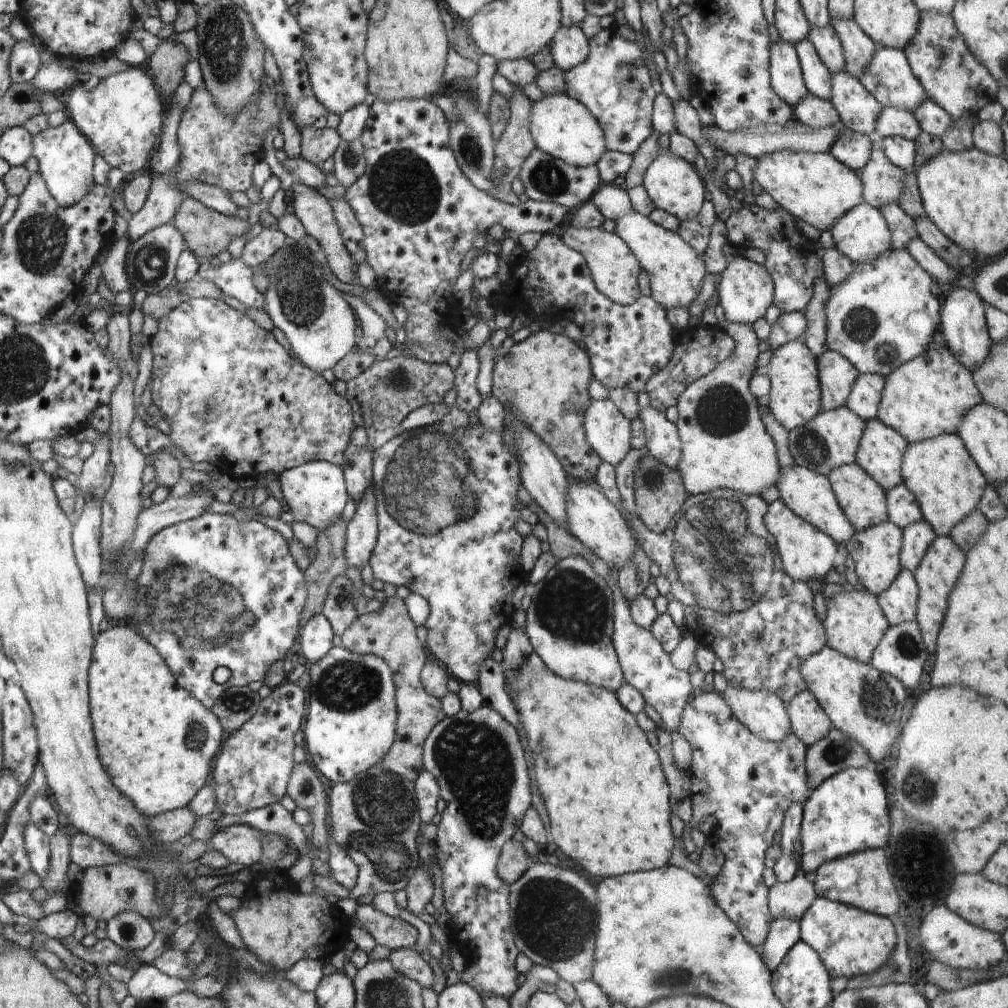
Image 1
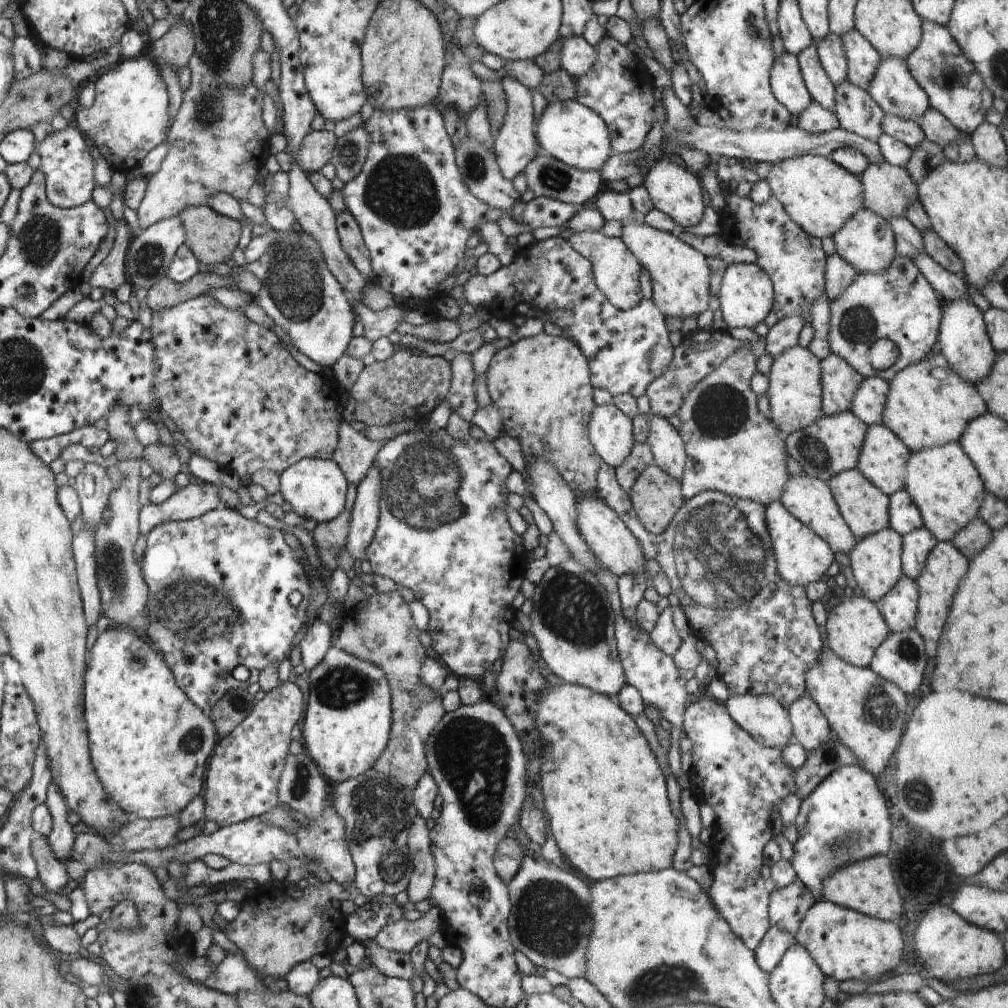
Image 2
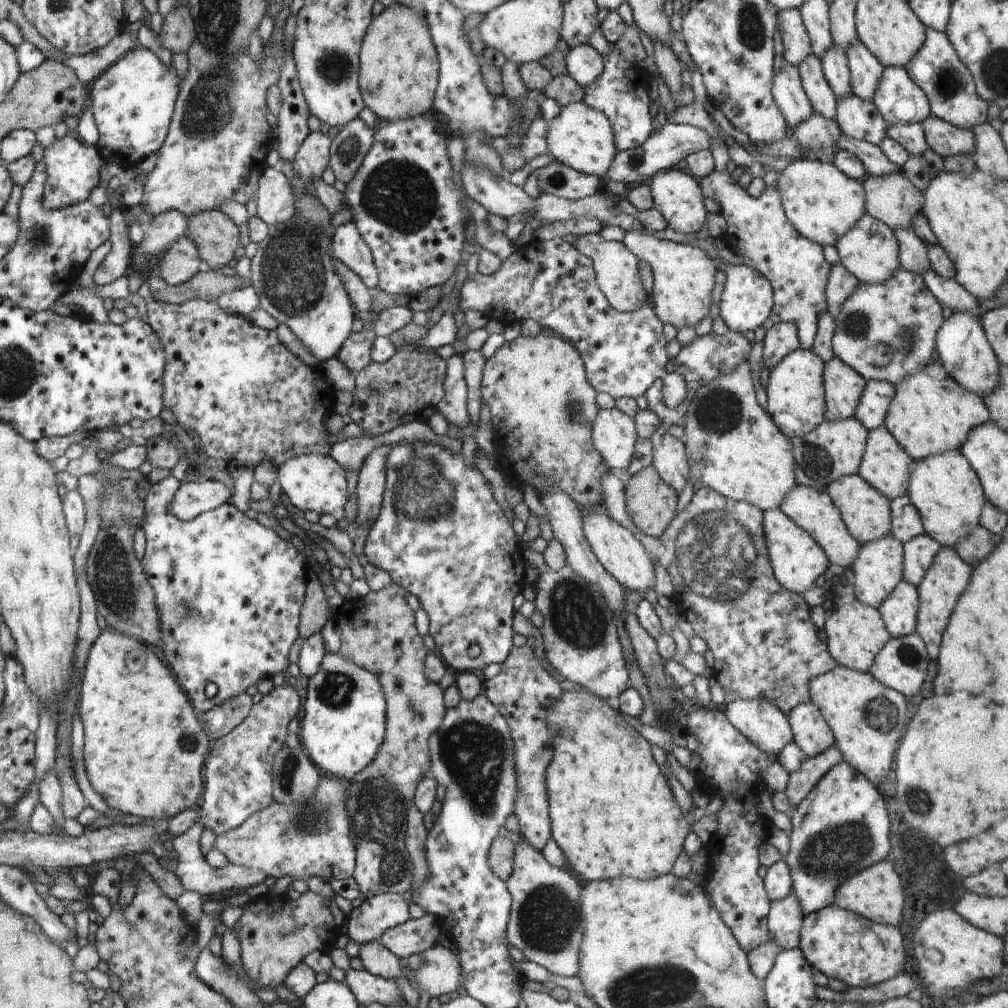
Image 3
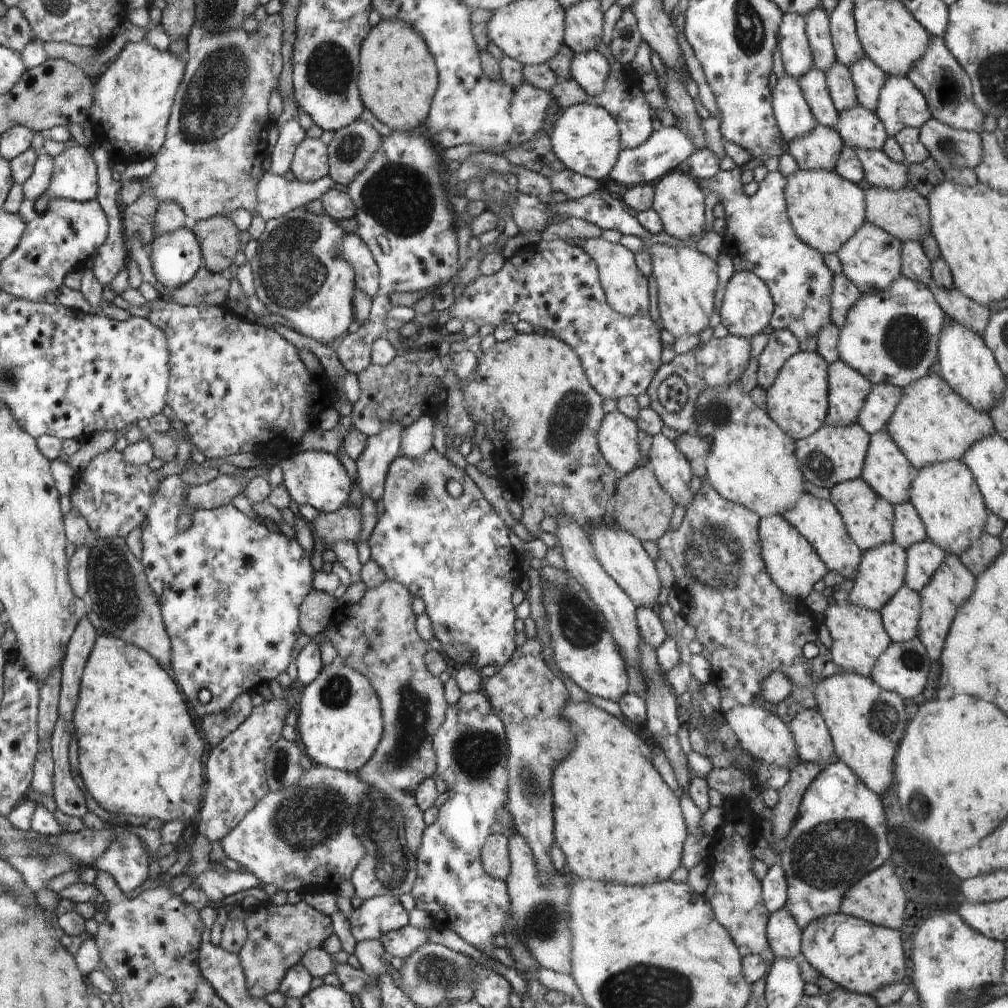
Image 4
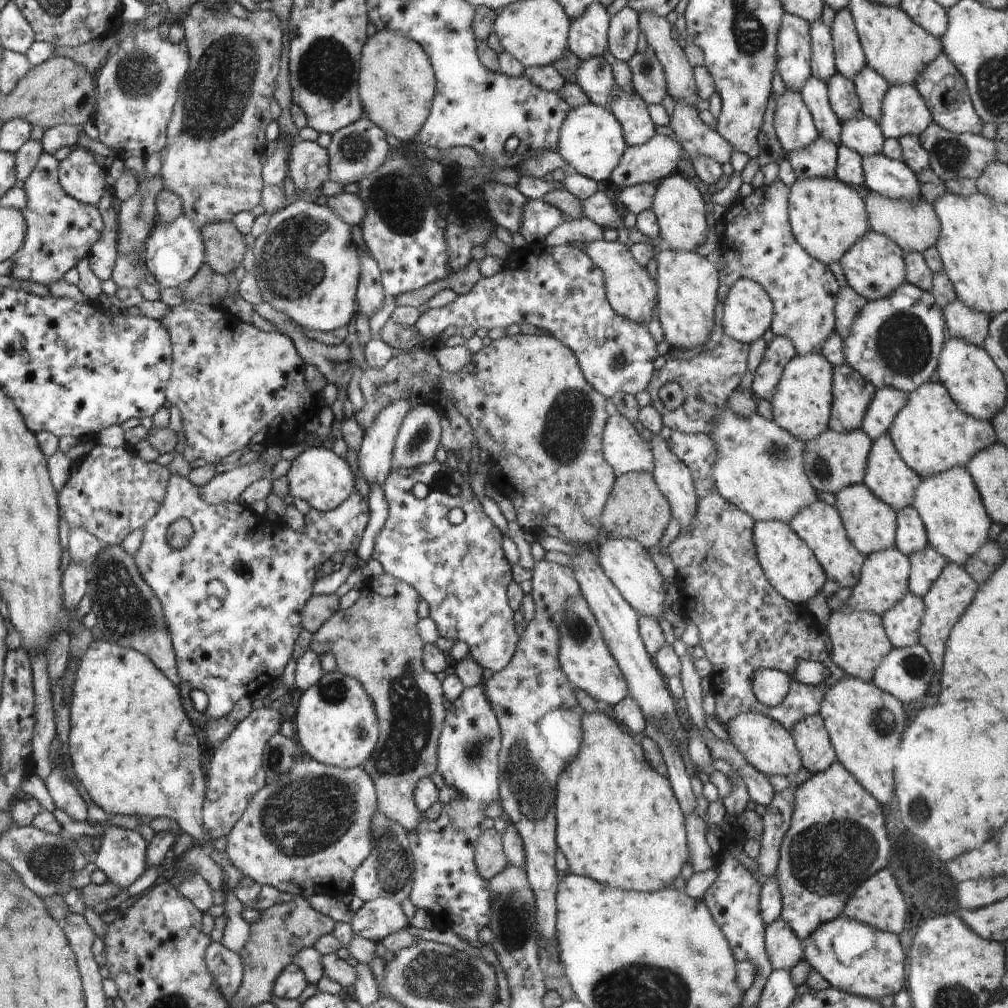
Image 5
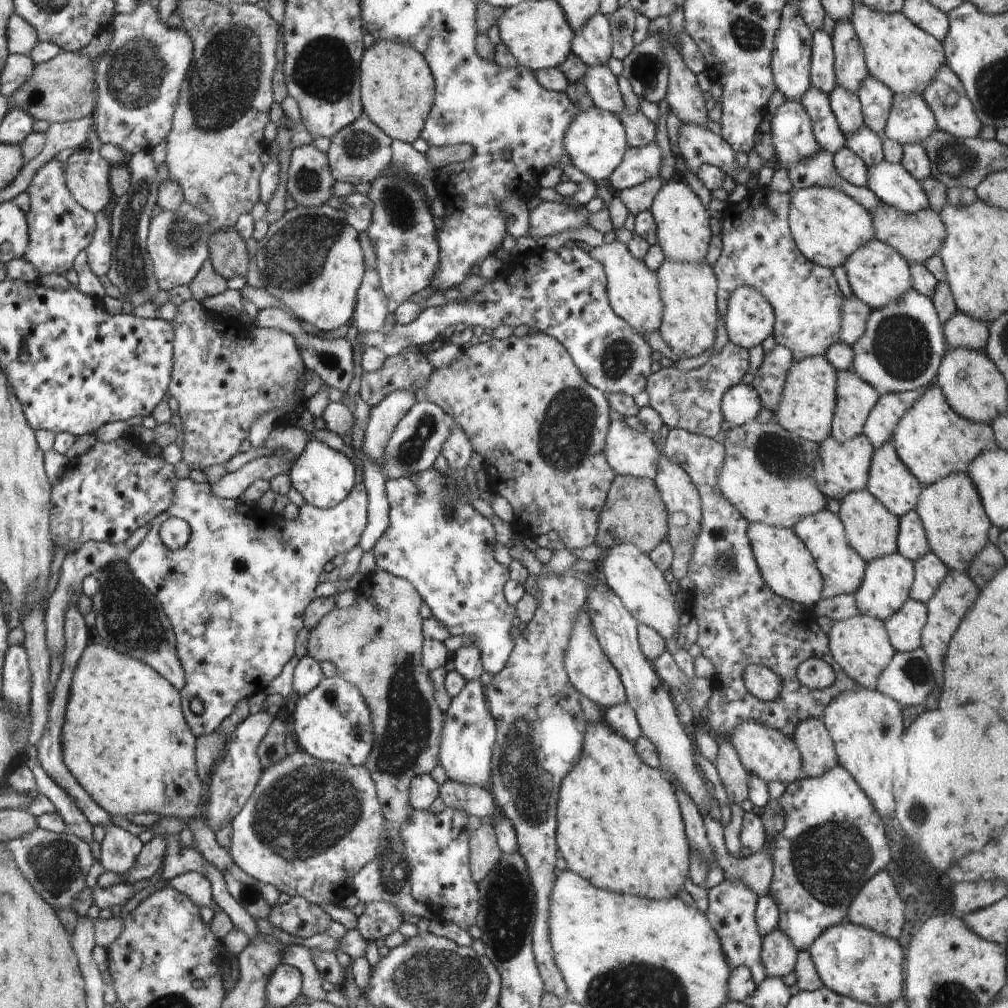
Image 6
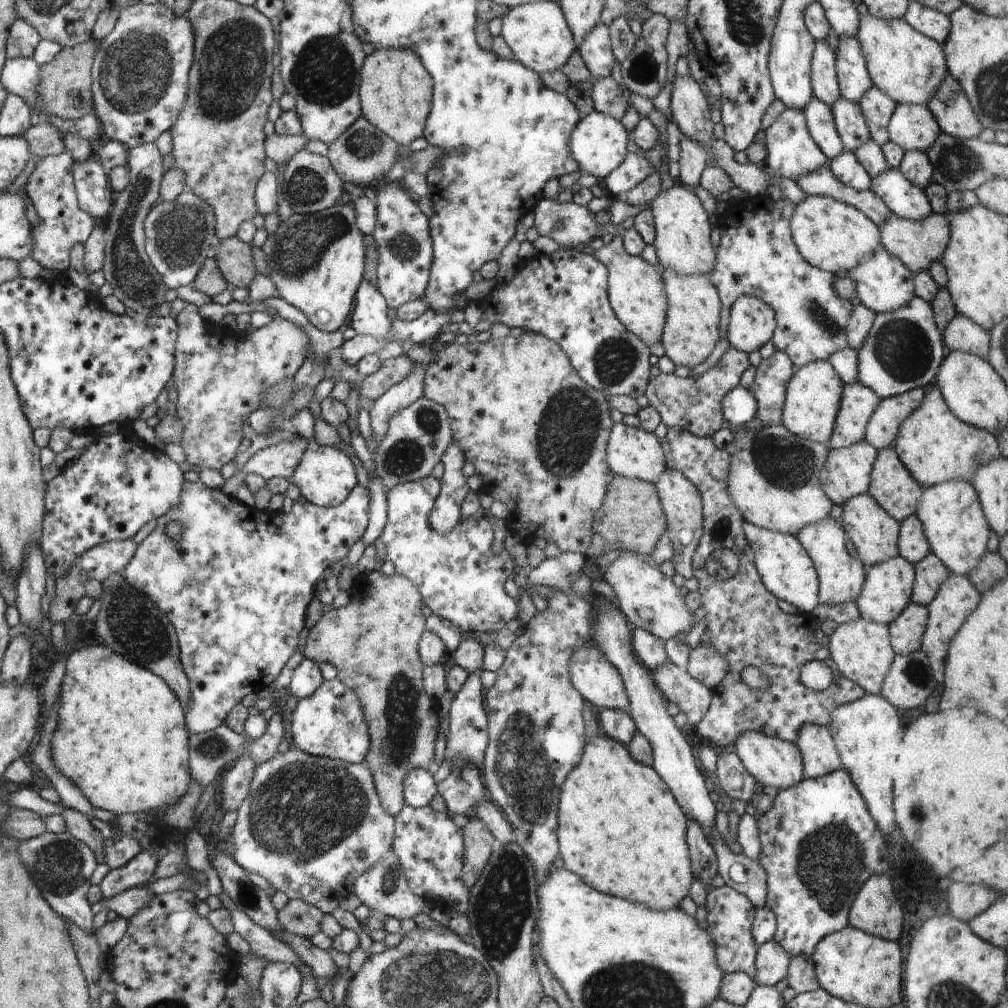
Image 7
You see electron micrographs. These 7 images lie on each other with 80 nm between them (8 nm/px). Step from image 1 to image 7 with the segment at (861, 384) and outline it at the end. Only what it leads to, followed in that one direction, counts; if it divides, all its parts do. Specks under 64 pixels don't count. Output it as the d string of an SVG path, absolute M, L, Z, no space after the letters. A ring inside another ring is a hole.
M920 387L898 396L880 399L869 418L865 440L877 451L894 445L900 425L921 405L925 394Z

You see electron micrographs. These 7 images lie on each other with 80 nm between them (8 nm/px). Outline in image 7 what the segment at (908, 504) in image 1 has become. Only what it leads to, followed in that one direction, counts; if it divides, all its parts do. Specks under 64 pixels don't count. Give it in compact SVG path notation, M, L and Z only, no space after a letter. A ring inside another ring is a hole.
M914 515L899 523L899 555L915 565L931 552L922 523Z

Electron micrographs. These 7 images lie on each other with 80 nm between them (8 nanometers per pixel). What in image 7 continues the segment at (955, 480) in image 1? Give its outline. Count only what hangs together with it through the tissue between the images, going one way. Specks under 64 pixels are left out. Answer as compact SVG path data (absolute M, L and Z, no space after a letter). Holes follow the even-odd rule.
M960 479L924 489L915 514L922 523L931 552L950 573L968 576L988 552L991 528L971 482Z

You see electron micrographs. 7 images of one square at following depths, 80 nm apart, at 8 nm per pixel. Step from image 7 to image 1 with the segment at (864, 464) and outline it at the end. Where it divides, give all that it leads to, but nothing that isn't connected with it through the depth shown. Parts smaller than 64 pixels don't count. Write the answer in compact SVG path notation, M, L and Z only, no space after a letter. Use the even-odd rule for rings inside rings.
M848 407L822 411L789 432L789 451L796 465L806 467L827 477L832 469L855 462L855 454L863 435L865 422Z

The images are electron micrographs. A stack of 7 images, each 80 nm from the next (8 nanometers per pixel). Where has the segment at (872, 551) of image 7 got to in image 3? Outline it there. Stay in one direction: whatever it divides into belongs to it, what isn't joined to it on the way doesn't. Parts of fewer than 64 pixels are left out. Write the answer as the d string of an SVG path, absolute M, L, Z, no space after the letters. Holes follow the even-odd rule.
M859 474L837 478L827 486L827 493L840 511L848 532L860 546L891 534L891 500L870 486Z

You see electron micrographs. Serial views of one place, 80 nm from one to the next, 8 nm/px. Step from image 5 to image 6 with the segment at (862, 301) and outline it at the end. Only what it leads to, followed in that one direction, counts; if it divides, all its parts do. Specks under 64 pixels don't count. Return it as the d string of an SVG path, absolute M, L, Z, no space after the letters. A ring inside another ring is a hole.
M858 298L843 300L843 319L840 331L842 341L852 346L865 333L871 310Z

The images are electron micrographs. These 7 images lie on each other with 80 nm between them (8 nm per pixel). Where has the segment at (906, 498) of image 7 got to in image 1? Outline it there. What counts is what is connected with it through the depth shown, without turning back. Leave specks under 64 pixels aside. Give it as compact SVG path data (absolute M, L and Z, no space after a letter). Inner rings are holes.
M872 419L865 422L855 462L888 492L903 483L901 466L908 445L894 428Z

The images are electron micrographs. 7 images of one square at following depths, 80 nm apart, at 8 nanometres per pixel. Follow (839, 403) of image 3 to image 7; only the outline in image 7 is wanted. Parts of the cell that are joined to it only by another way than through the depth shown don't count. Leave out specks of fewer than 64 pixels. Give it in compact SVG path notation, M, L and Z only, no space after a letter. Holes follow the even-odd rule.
M843 383L838 414L827 446L841 449L864 441L869 418L879 402L879 396L862 383Z

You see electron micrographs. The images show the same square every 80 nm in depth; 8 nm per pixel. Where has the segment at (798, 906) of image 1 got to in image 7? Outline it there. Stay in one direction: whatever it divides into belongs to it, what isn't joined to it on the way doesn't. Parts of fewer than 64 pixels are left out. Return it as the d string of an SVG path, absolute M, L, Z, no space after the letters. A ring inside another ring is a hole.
M774 939L761 944L757 948L753 981L756 985L774 987L785 978L790 959L788 953Z

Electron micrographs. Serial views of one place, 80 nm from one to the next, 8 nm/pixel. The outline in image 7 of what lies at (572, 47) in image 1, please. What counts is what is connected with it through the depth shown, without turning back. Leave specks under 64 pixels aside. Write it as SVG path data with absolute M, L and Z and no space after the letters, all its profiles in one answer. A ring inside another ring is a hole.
M612 77L592 80L591 84L595 110L620 121L628 110L628 100L619 84Z

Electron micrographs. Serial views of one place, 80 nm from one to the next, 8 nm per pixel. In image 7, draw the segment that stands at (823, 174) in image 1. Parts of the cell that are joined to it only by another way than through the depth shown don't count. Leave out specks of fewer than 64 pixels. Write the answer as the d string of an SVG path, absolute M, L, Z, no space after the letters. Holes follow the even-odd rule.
M807 196L794 208L790 219L792 238L812 266L836 276L840 272L848 274L882 248L880 229L856 207L833 198Z

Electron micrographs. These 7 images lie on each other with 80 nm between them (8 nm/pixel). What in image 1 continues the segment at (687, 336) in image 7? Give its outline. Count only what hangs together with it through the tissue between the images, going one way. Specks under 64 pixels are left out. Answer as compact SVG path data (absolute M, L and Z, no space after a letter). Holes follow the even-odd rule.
M630 209L616 221L614 231L626 241L639 265L650 275L651 297L661 304L665 310L682 306L688 308L698 294L704 277L709 273L702 255L698 254L676 232L670 232L647 216Z

